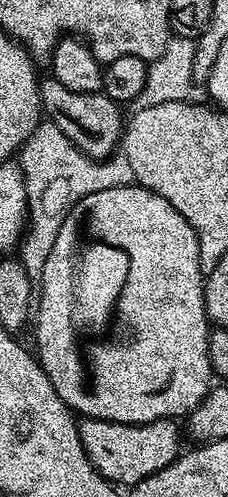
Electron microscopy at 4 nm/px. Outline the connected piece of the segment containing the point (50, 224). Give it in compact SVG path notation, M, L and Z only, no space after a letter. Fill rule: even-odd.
M47 121L40 122L20 148L18 162L24 174L28 198L28 218L26 230L18 244L18 258L26 273L30 273L30 281L36 285L40 282L46 257L50 257L54 249L58 229L68 210L82 201L82 197L90 197L90 193L129 186L134 180L134 169L130 169L127 159L123 157L90 158L74 145L74 141L70 141L70 137L66 137L66 133L62 133L62 129L58 129L58 125Z

